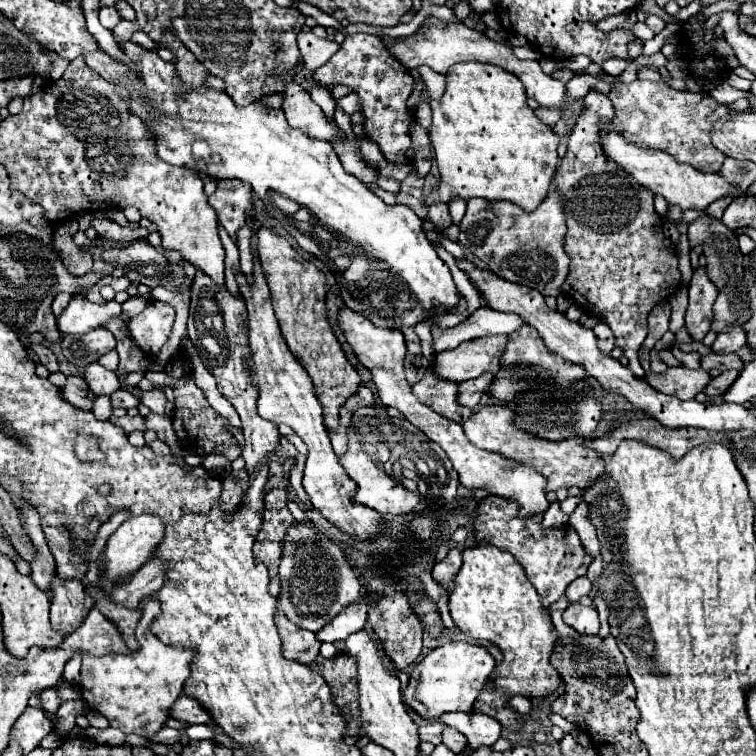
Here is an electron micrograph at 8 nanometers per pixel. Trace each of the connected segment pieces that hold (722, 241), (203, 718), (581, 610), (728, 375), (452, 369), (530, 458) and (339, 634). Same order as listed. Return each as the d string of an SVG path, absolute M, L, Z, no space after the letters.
M703 215L701 219L689 223L689 243L691 245L703 245L703 255L707 259L707 275L711 283L719 289L717 301L713 305L713 323L711 329L715 333L727 331L729 327L741 327L751 319L751 307L747 297L747 285L743 281L743 253L739 251L739 243L733 231L729 231L721 221L711 219L709 215Z
M181 695L177 699L177 703L171 709L171 717L187 723L211 723L211 715L197 701L191 701L191 697L187 695Z
M571 603L563 611L563 621L569 627L573 627L577 633L583 633L583 635L599 633L599 615L595 607L583 607L579 603Z
M723 371L719 377L715 377L715 379L709 381L709 385L703 389L703 393L709 395L709 397L723 395L733 385L733 381L737 379L737 375L739 375L739 371Z
M507 335L471 339L455 349L437 353L431 367L437 377L453 383L475 379L487 371L497 373L505 343Z
M483 407L479 413L475 413L471 419L463 423L465 435L469 441L473 441L475 447L499 453L501 457L507 457L509 461L515 461L517 465L535 465L543 477L547 477L547 489L557 491L559 487L579 487L589 489L589 485L595 485L605 475L605 459L595 453L593 449L585 447L585 441L581 437L571 437L571 441L543 441L535 435L523 433L511 423L511 415L505 413L505 407Z
M371 591L365 593L355 605L347 605L347 609L339 613L339 617L333 617L323 629L319 629L317 639L321 643L335 643L363 629L367 623L367 609L371 609L371 605L375 605L375 601L379 601L381 595L381 591Z

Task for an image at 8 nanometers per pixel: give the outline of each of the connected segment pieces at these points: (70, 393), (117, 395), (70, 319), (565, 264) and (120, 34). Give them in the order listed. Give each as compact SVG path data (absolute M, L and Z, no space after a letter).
M81 377L67 379L67 385L63 387L63 397L67 397L67 401L71 401L71 405L79 405L81 409L87 409L87 411L93 409L95 395L91 393L91 389L87 387L87 383Z
M115 391L111 395L111 407L121 407L121 409L129 409L129 407L137 407L139 405L139 399L135 395L131 395L129 391Z
M73 295L65 311L57 317L57 329L61 333L89 333L119 313L121 305L117 301L97 305L87 301L85 295Z
M551 189L547 199L533 213L525 213L509 201L497 201L491 205L485 199L469 199L459 229L459 245L481 259L495 275L537 289L545 297L559 295L569 273L569 257L563 249L567 227L557 189Z
M122 19L119 24L112 30L114 37L121 39L130 39L134 31L139 29L139 25L135 22L130 22Z

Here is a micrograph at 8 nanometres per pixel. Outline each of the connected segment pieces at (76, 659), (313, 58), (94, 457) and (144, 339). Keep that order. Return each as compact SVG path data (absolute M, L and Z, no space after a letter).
M73 655L71 661L65 665L63 679L65 679L69 685L73 685L73 687L79 685L79 667L81 667L81 657L79 657L79 655Z
M300 31L297 35L297 45L299 45L301 57L303 57L307 69L317 69L317 67L325 65L339 49L339 45L335 41L319 39L311 31Z
M79 435L77 437L75 453L83 461L101 461L105 458L105 454L99 451L99 447L97 447L97 439L95 437L87 437L87 435Z
M149 301L145 311L127 323L133 341L149 355L157 355L167 343L175 319L175 309L161 301Z

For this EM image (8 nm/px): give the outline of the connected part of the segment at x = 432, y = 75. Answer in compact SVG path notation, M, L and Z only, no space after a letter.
M419 67L419 73L421 73L423 81L425 81L429 99L437 99L439 95L443 95L443 89L445 89L445 75L439 75L439 73L431 71L429 67Z

